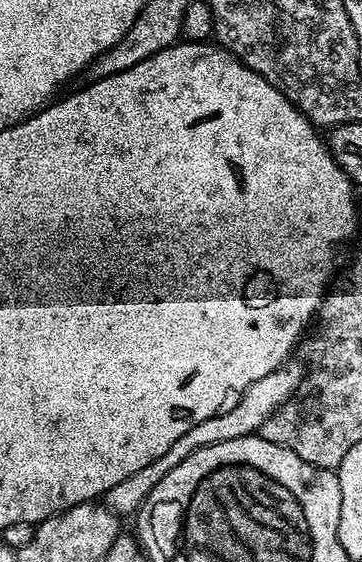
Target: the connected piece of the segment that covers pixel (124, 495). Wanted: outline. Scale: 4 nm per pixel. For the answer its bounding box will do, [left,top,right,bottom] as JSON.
[102,361,302,517]

